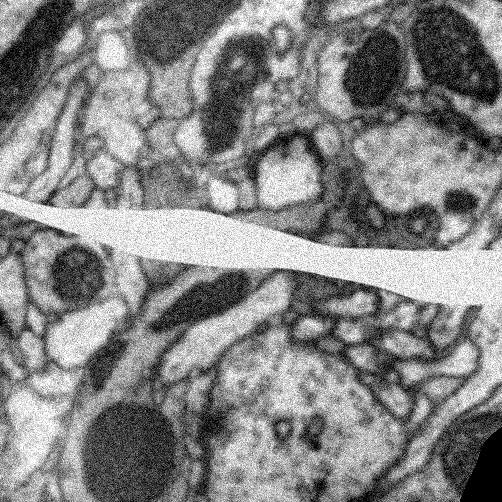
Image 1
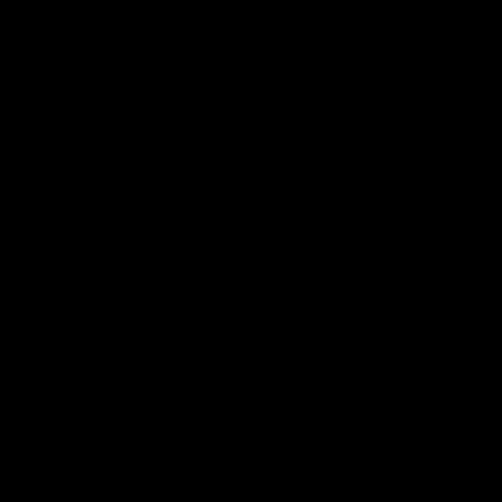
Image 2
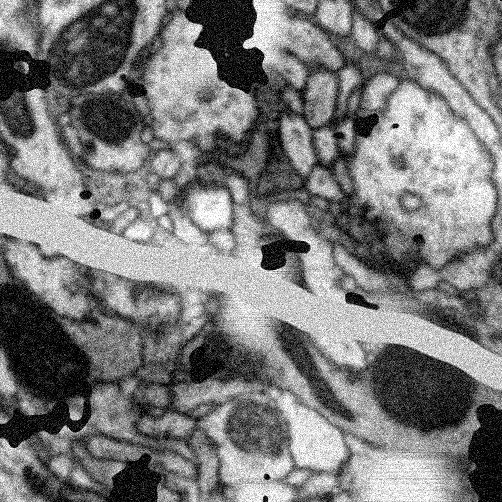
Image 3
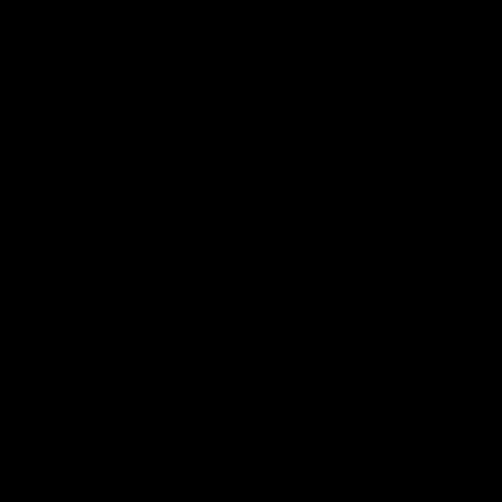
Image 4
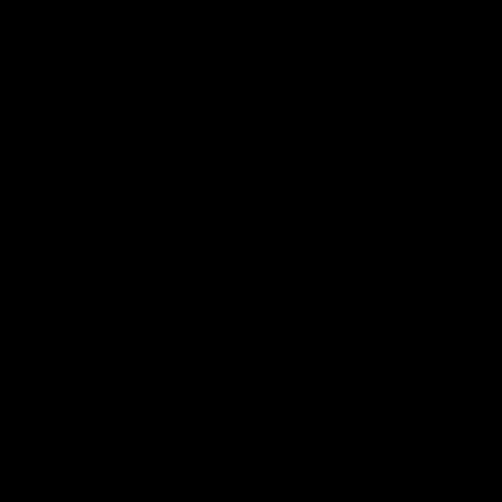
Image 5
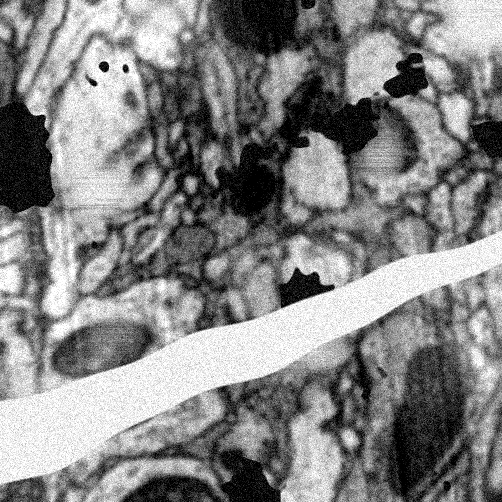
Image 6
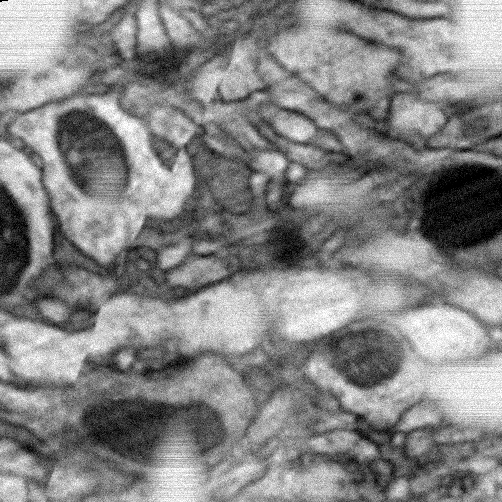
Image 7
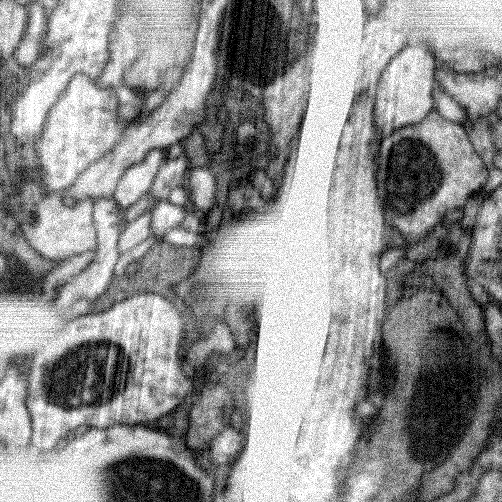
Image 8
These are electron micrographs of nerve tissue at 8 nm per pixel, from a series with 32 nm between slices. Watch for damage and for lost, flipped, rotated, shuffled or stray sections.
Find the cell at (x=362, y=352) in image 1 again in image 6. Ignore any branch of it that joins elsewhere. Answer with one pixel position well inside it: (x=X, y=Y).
(x=151, y=176)

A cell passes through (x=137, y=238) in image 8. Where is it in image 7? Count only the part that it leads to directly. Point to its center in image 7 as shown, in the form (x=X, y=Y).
(x=246, y=136)

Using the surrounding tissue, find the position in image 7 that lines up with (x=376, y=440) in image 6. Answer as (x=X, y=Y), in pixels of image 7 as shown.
(x=127, y=385)

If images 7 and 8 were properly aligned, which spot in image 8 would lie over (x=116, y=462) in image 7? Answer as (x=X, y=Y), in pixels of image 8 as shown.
(x=472, y=440)

